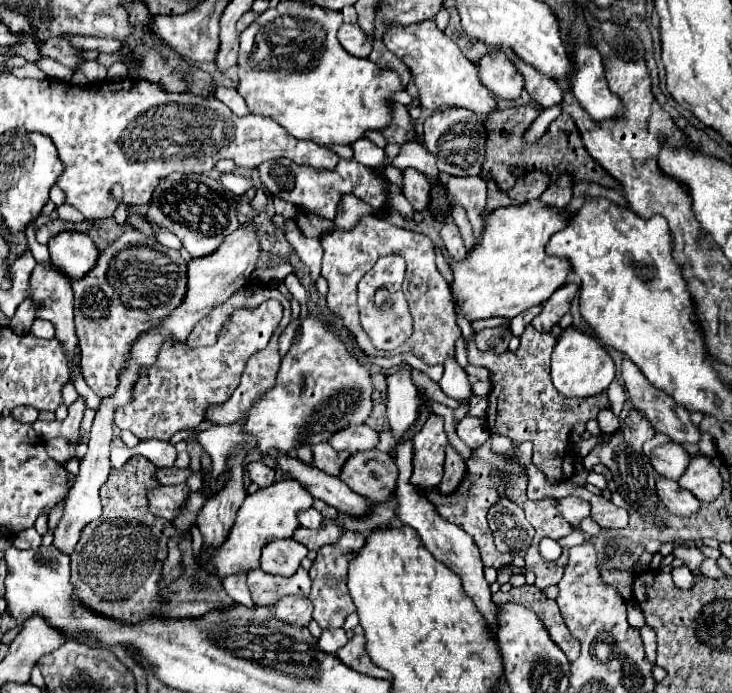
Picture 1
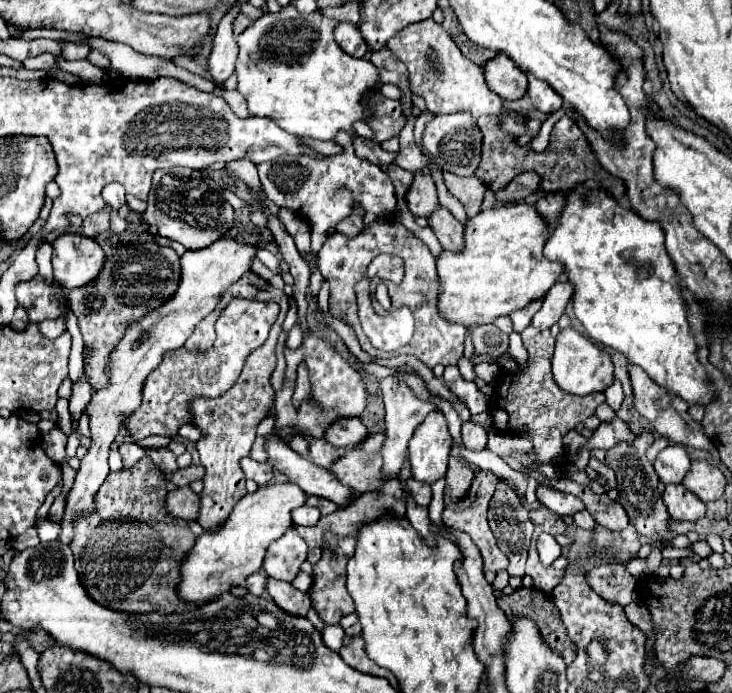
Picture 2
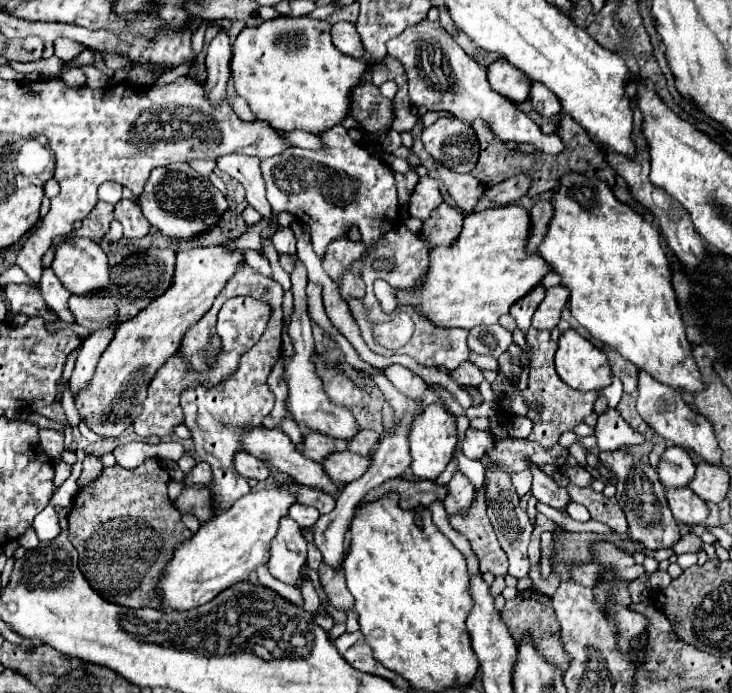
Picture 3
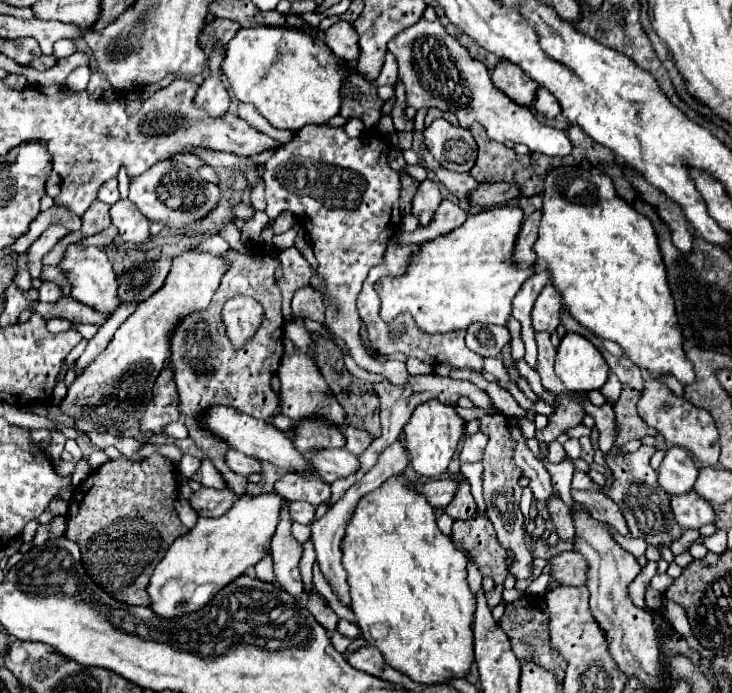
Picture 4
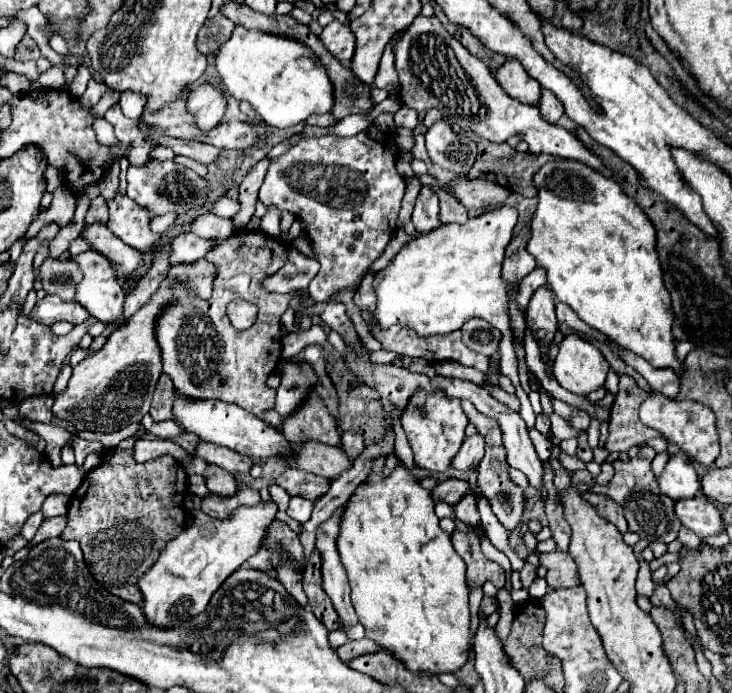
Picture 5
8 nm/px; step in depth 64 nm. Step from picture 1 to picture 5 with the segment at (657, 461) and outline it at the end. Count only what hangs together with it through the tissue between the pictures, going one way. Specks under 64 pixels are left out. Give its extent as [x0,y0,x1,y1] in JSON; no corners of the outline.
[658,452,700,500]

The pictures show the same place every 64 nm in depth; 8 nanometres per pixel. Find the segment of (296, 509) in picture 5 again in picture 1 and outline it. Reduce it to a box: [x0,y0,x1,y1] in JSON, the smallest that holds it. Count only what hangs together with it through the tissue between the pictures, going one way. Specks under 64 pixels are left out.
[298,508,322,528]

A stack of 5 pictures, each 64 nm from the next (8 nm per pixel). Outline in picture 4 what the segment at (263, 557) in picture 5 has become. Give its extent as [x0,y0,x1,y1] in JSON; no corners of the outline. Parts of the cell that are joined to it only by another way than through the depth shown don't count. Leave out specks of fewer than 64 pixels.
[250,554,274,582]

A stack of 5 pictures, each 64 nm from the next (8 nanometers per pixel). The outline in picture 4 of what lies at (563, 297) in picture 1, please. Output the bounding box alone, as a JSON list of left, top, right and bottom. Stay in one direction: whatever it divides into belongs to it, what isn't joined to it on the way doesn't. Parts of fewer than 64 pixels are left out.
[532,284,562,334]

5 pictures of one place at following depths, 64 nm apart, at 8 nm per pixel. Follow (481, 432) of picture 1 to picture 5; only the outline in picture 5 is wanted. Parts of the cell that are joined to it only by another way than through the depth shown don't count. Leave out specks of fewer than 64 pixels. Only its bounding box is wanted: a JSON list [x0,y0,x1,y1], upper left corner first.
[452,434,484,472]

